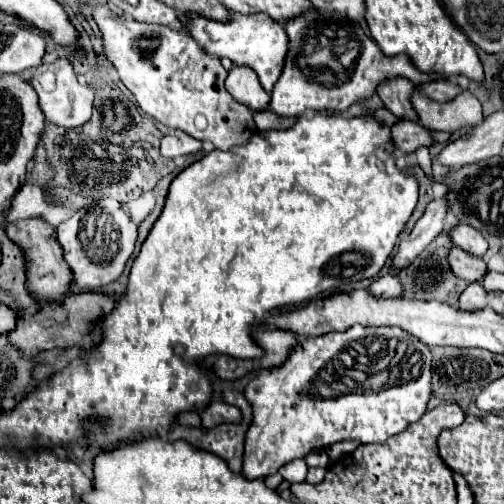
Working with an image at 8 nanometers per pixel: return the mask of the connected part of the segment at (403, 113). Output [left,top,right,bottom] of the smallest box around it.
[376,78,416,120]

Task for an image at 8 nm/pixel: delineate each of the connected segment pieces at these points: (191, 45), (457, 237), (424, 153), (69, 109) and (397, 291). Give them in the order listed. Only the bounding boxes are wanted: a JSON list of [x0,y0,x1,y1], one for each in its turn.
[[92,6,256,150],[450,224,488,256],[416,148,434,182],[32,58,94,128],[368,274,404,298]]

